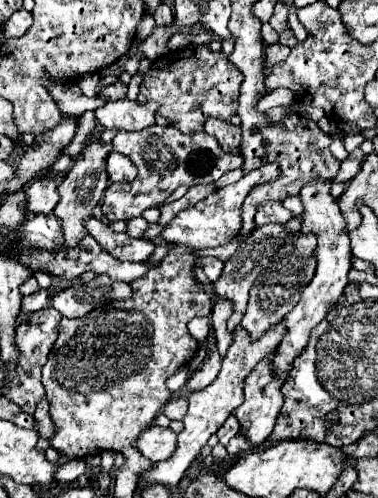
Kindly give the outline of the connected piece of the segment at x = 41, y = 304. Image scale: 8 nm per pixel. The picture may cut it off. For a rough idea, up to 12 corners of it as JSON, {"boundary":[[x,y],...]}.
{"boundary":[[51,290],[23,296],[21,312],[41,310],[51,302]]}

